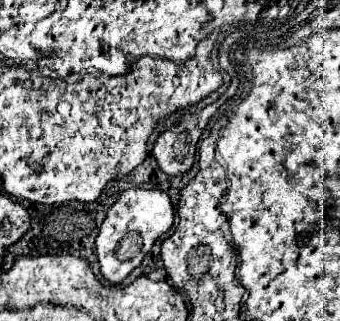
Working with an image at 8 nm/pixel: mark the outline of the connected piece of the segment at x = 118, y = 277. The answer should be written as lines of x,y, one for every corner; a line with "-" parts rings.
132,188
122,192
116,204
108,210
106,220
102,222
100,234
96,238
102,276
110,284
124,282
126,276
142,264
148,250
164,232
170,230
172,224
174,224
174,210
168,194
160,190
144,190
144,188

